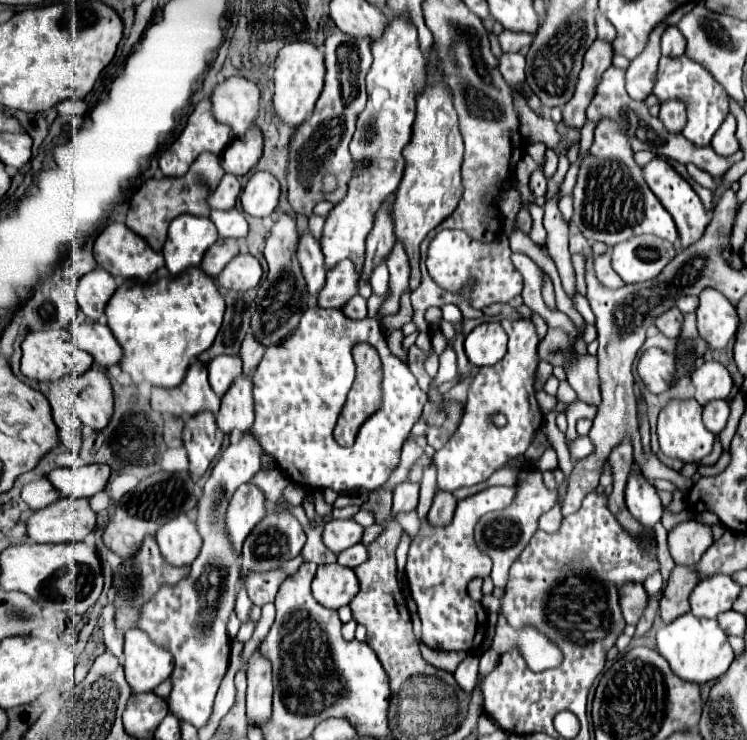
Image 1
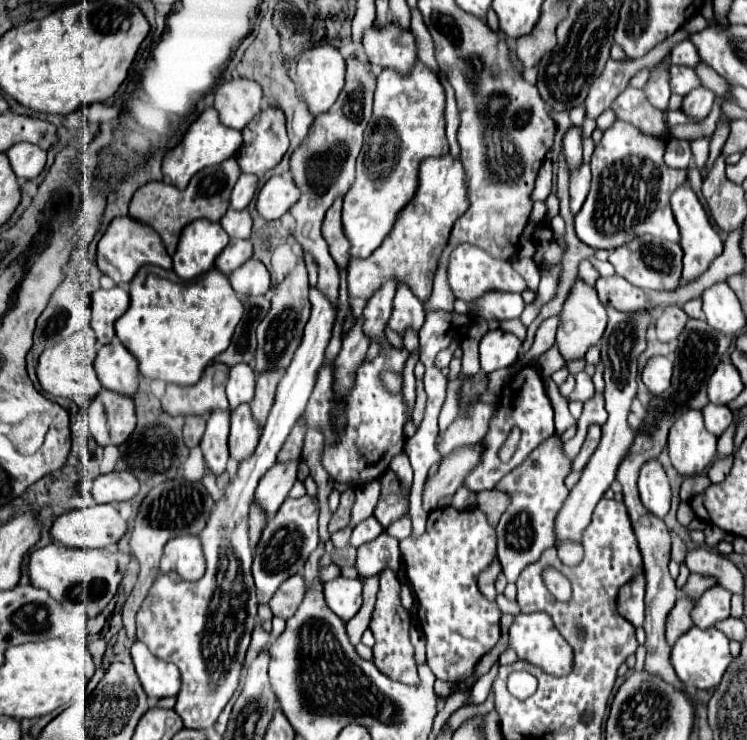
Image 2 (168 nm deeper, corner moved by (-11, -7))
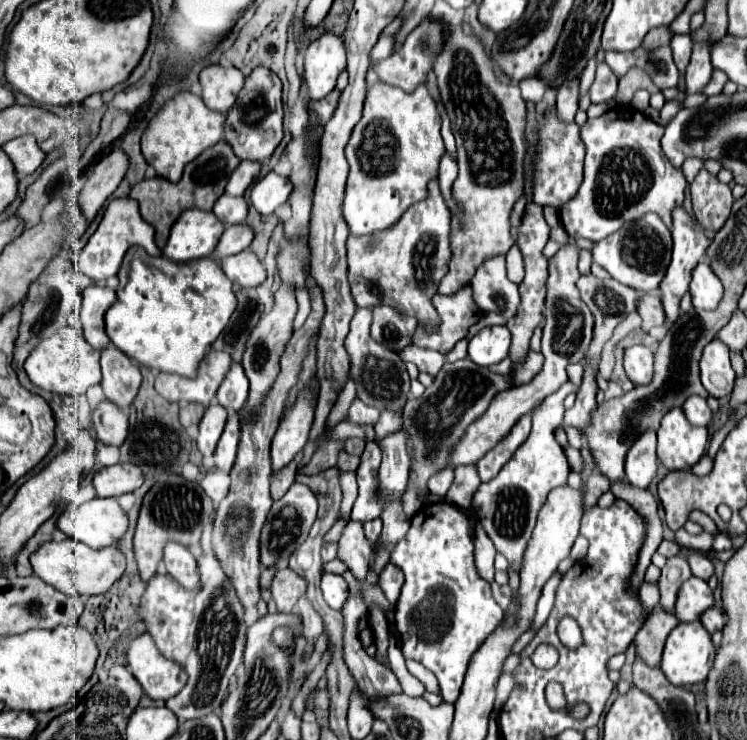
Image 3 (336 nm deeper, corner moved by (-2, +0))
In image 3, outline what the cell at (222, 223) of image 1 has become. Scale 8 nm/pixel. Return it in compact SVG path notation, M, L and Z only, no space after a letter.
M222 195L216 205L214 205L214 215L226 225L238 225L246 221L246 213L248 213L248 203L244 201L244 197L230 197L230 195Z

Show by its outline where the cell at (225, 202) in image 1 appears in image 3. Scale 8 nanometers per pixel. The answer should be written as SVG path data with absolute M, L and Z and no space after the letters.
M242 161L234 169L230 179L228 179L226 195L244 195L244 191L248 189L250 183L254 183L258 173L260 173L260 163L256 163L256 161Z

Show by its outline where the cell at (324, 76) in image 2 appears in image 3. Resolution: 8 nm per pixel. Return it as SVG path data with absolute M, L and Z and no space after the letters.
M324 33L316 41L312 41L302 55L302 79L306 81L308 97L326 97L336 87L338 73L344 69L344 65L346 51L342 37Z

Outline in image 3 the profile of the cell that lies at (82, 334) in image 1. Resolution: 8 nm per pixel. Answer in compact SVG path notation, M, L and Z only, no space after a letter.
M112 343L102 349L102 389L106 399L114 401L120 409L128 411L130 403L134 401L142 375L132 361L118 351Z

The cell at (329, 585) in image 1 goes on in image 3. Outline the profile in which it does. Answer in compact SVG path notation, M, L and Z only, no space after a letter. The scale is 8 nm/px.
M324 573L322 575L322 595L324 595L324 601L332 609L342 609L346 597L348 597L348 583L344 581L342 575Z

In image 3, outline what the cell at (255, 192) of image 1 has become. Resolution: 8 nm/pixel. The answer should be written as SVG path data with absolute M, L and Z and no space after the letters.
M270 171L268 175L260 177L250 191L250 201L254 205L254 209L262 215L270 215L274 213L276 207L280 207L282 203L286 203L288 195L292 191L292 185L286 177Z

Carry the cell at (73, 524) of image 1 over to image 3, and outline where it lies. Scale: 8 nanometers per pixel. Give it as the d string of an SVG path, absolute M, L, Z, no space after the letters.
M92 499L82 505L68 505L56 527L88 547L116 545L128 529L128 517L116 499Z

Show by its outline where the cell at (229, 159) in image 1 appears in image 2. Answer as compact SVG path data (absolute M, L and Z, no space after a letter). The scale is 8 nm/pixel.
M267 106L265 110L241 130L243 144L235 154L239 166L247 174L265 174L275 168L289 148L285 132L285 114L279 106Z

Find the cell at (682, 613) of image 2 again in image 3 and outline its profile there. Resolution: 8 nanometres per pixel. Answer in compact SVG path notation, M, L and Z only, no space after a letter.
M656 605L654 611L644 621L642 629L638 631L638 635L634 639L634 645L636 645L636 653L640 657L644 657L644 661L650 667L656 667L660 663L664 641L666 641L668 633L678 623L680 621L674 617L674 613L672 611L666 611L662 605Z

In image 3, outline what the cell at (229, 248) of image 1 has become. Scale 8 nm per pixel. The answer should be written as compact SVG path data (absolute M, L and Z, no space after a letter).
M234 225L234 227L226 227L226 231L222 233L212 257L214 259L224 259L230 255L236 255L244 249L250 247L254 239L254 231L248 225Z

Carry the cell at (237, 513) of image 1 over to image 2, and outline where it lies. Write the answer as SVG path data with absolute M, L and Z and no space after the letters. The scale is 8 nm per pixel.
M291 460L291 464L275 464L275 468L271 468L271 472L263 476L263 480L259 480L255 500L267 512L267 518L271 518L279 510L291 486L295 484L297 464L299 460Z

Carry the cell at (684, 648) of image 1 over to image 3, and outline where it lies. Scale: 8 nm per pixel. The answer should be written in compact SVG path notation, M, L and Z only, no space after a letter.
M700 621L694 623L680 623L666 639L666 647L662 653L662 663L660 669L664 671L664 675L668 677L670 683L674 685L694 685L694 683L702 683L708 677L708 671L712 669L716 657L716 647L712 643L710 633L704 629L704 625Z

